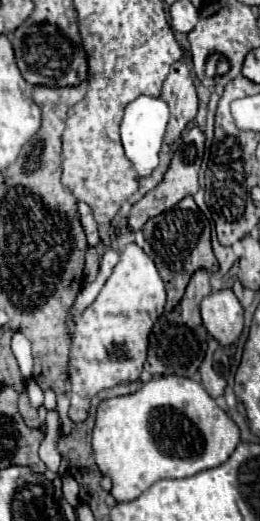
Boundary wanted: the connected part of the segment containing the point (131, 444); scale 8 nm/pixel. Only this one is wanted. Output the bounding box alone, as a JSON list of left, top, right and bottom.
[92,375,240,503]

